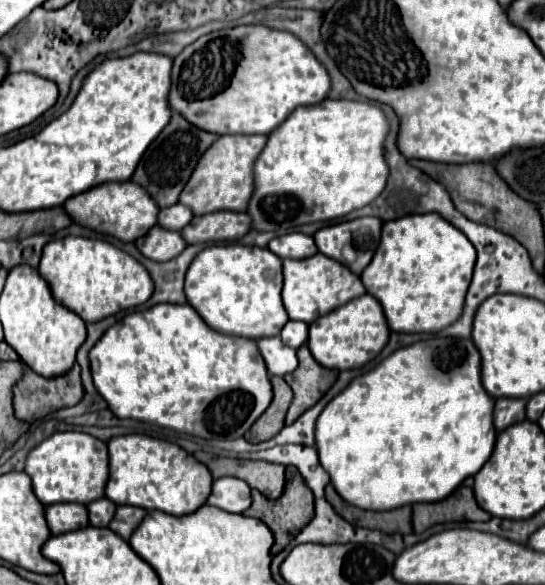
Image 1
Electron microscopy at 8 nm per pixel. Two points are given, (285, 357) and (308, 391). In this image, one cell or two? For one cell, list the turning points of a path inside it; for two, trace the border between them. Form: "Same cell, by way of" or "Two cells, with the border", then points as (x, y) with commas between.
Two cells, with the border (284, 377), (289, 373), (295, 372), (296, 368), (298, 367), (299, 360), (297, 357), (297, 349)

